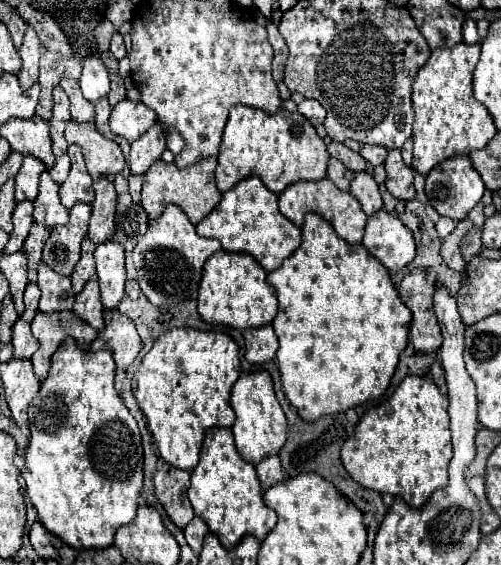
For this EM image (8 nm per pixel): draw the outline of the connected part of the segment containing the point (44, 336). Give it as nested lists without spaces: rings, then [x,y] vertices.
[[[60,311],[48,315],[38,313],[36,319],[32,321],[32,333],[40,341],[40,347],[32,357],[32,367],[40,381],[46,379],[50,357],[66,337],[74,337],[80,349],[88,349],[90,343],[98,337],[98,331],[92,329],[86,321],[78,319],[72,311]]]

